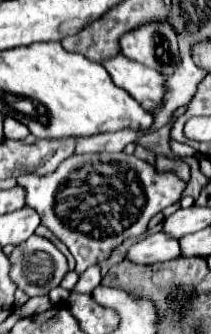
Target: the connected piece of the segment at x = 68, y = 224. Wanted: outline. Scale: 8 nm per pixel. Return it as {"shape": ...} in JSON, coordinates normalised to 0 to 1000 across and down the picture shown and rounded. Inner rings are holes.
{"shape":[[[588,455],[332,467],[237,527],[104,521],[85,551],[123,563],[123,617],[171,623],[199,671],[322,737],[370,820],[502,778],[597,713],[682,701],[711,653],[844,605],[882,563],[882,545],[844,527],[806,515],[758,521],[730,497]],[[474,491],[521,491],[512,503],[540,503],[540,521],[464,515]]]}

